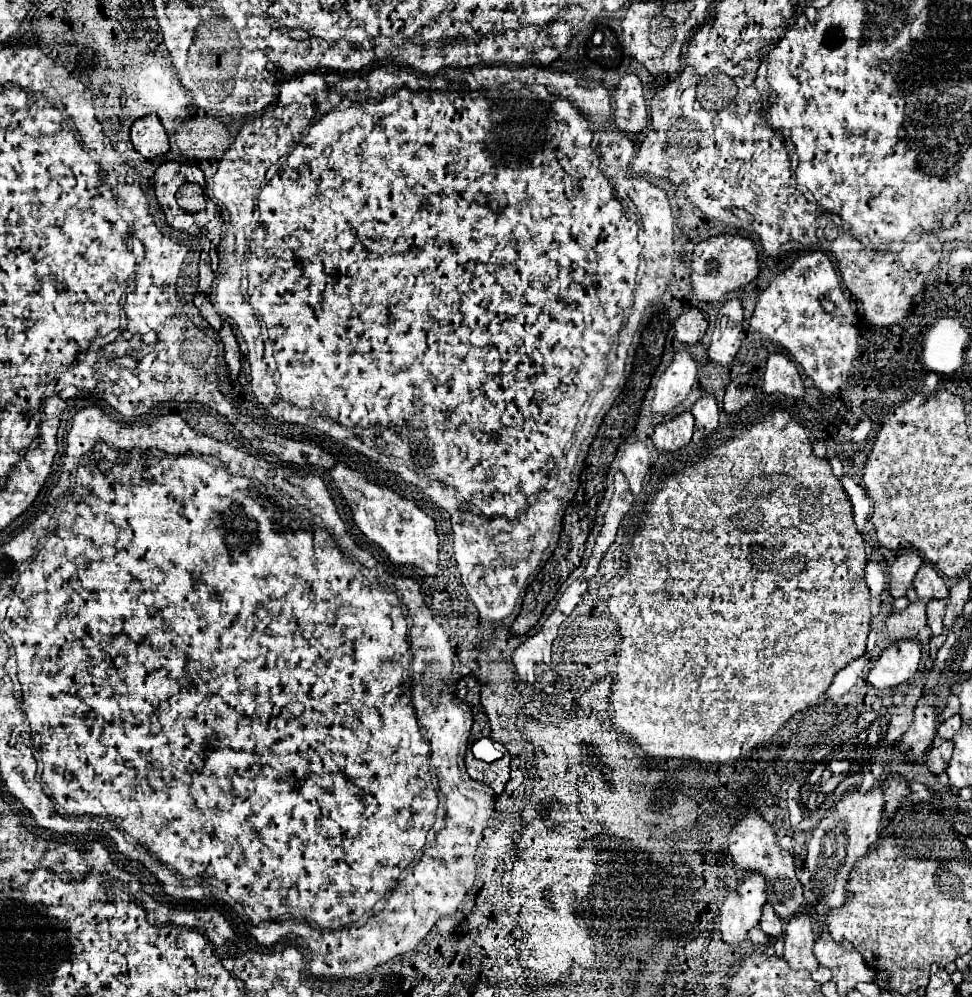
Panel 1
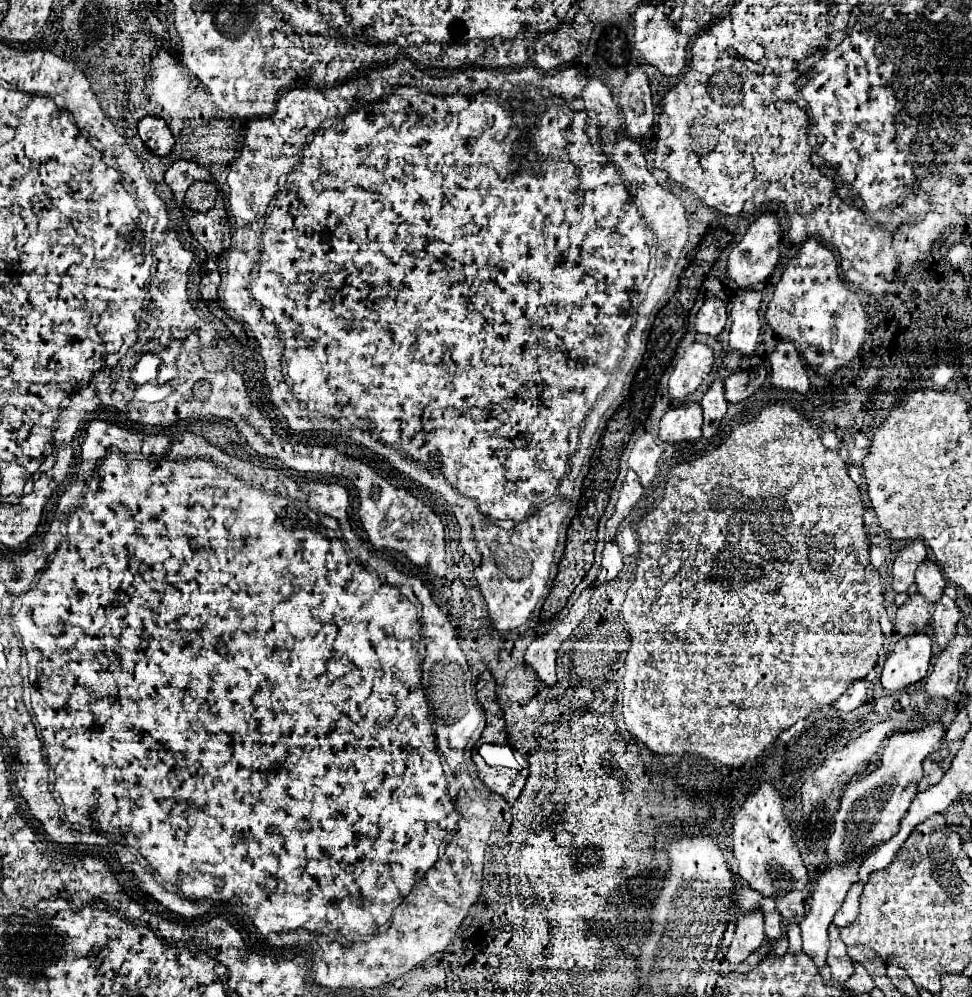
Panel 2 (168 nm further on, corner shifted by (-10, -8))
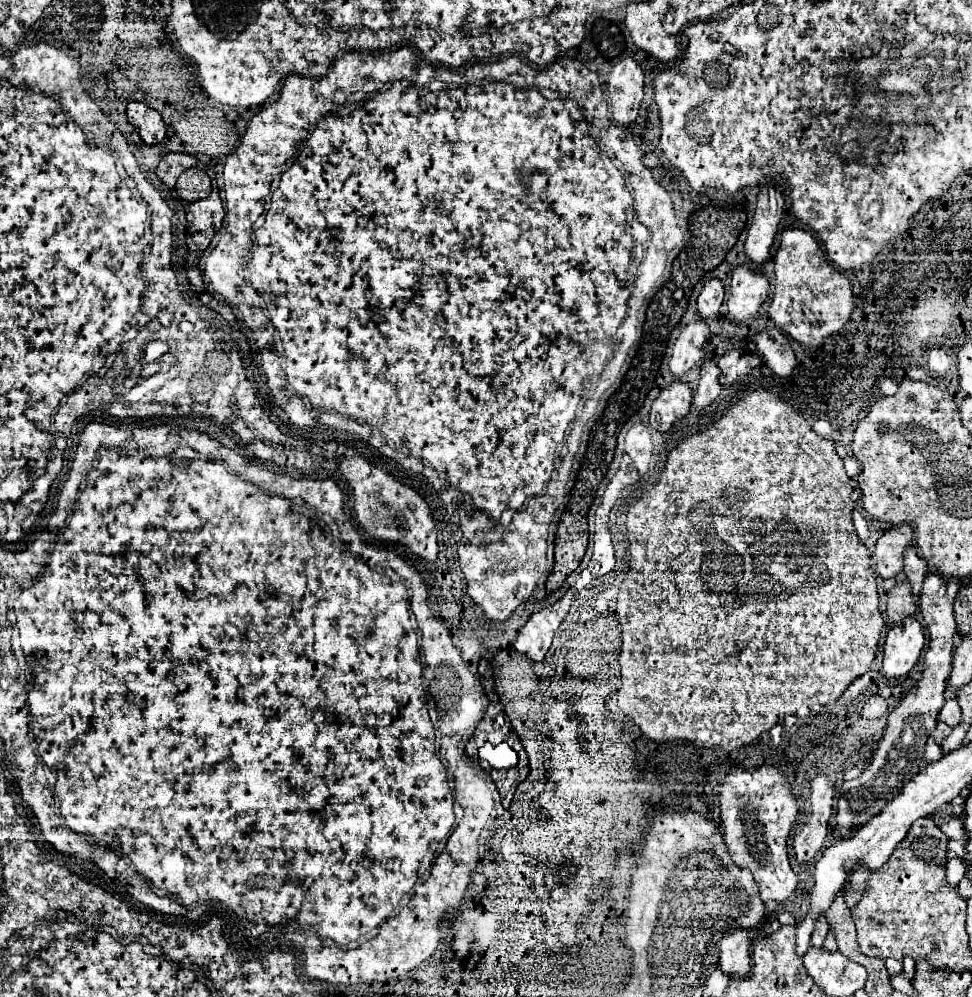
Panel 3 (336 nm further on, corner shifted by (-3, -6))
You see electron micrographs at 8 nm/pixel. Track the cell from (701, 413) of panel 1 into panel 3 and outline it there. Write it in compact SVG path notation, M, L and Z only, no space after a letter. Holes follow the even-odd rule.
M709 360L701 366L701 376L699 376L699 386L697 392L693 396L693 406L701 412L703 408L707 408L711 402L717 400L719 392L721 392L721 384L719 384L719 368L717 362Z

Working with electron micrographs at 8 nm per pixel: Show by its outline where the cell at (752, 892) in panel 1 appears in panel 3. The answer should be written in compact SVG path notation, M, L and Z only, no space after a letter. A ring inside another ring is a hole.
M735 930L727 938L721 940L719 946L719 968L725 974L745 976L751 968L751 938L749 930Z

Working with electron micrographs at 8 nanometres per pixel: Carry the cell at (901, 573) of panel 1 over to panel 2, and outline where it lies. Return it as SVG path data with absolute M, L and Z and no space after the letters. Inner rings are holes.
M910 542L898 552L892 568L892 586L896 592L908 590L908 586L914 582L914 572L924 558L926 558L924 542Z

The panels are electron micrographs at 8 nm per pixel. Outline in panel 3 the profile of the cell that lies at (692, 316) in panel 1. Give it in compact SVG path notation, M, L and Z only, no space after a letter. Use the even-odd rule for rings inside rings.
M709 280L705 282L699 298L697 298L697 312L703 320L715 318L719 314L721 302L723 302L723 282L721 280Z

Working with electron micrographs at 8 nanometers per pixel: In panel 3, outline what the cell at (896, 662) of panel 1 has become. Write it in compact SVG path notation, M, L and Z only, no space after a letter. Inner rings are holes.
M909 618L887 632L885 656L883 656L883 674L887 678L901 678L913 670L917 664L925 636L921 624L915 618Z

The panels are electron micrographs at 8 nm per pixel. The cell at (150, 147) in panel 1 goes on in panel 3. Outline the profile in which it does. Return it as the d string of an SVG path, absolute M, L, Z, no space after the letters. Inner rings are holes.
M131 102L127 106L127 116L145 144L159 144L165 138L165 124L163 124L159 112L149 108L147 104Z

